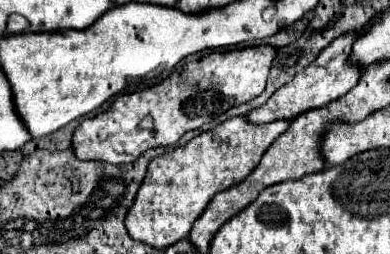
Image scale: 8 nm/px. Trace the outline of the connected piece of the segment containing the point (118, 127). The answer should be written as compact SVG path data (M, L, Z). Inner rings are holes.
M253 46L211 52L195 62L189 62L163 82L141 92L121 94L107 112L85 118L73 132L73 152L79 160L129 164L149 148L171 146L185 132L211 122L211 116L221 116L231 106L245 104L259 96L265 90L273 60L273 46Z

